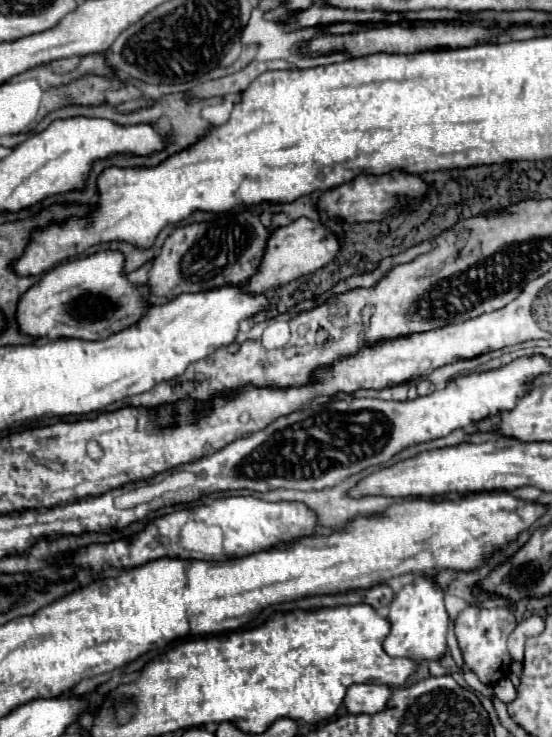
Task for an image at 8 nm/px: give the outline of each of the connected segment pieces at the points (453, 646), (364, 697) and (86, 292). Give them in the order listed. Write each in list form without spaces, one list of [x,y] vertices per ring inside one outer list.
[[[451,619],[449,621],[449,628],[447,633],[447,646],[457,666],[460,668],[464,668],[462,652],[458,646],[458,642],[454,632],[454,621]]]
[[[358,684],[350,686],[344,698],[344,706],[350,714],[376,714],[386,708],[390,688],[382,684]]]
[[[112,250],[96,252],[52,268],[20,298],[16,314],[20,332],[52,340],[102,340],[136,324],[148,306],[148,288],[134,286],[122,268],[124,256]]]

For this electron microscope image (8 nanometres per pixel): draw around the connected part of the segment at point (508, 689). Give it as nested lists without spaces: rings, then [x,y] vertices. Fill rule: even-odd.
[[[504,678],[502,682],[494,684],[494,692],[496,692],[496,698],[504,704],[510,704],[514,698],[516,698],[516,688],[514,684],[510,682],[510,678]]]

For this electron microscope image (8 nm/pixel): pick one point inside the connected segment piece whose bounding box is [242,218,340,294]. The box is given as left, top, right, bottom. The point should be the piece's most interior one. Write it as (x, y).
(304, 246)

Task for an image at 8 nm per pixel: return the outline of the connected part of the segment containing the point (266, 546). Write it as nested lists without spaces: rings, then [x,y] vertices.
[[[230,496],[212,502],[210,506],[198,506],[194,518],[198,522],[214,522],[224,532],[224,542],[228,542],[228,558],[242,554],[254,554],[254,550],[270,550],[270,546],[286,546],[302,534],[316,534],[318,518],[302,502],[266,502],[254,496]]]

